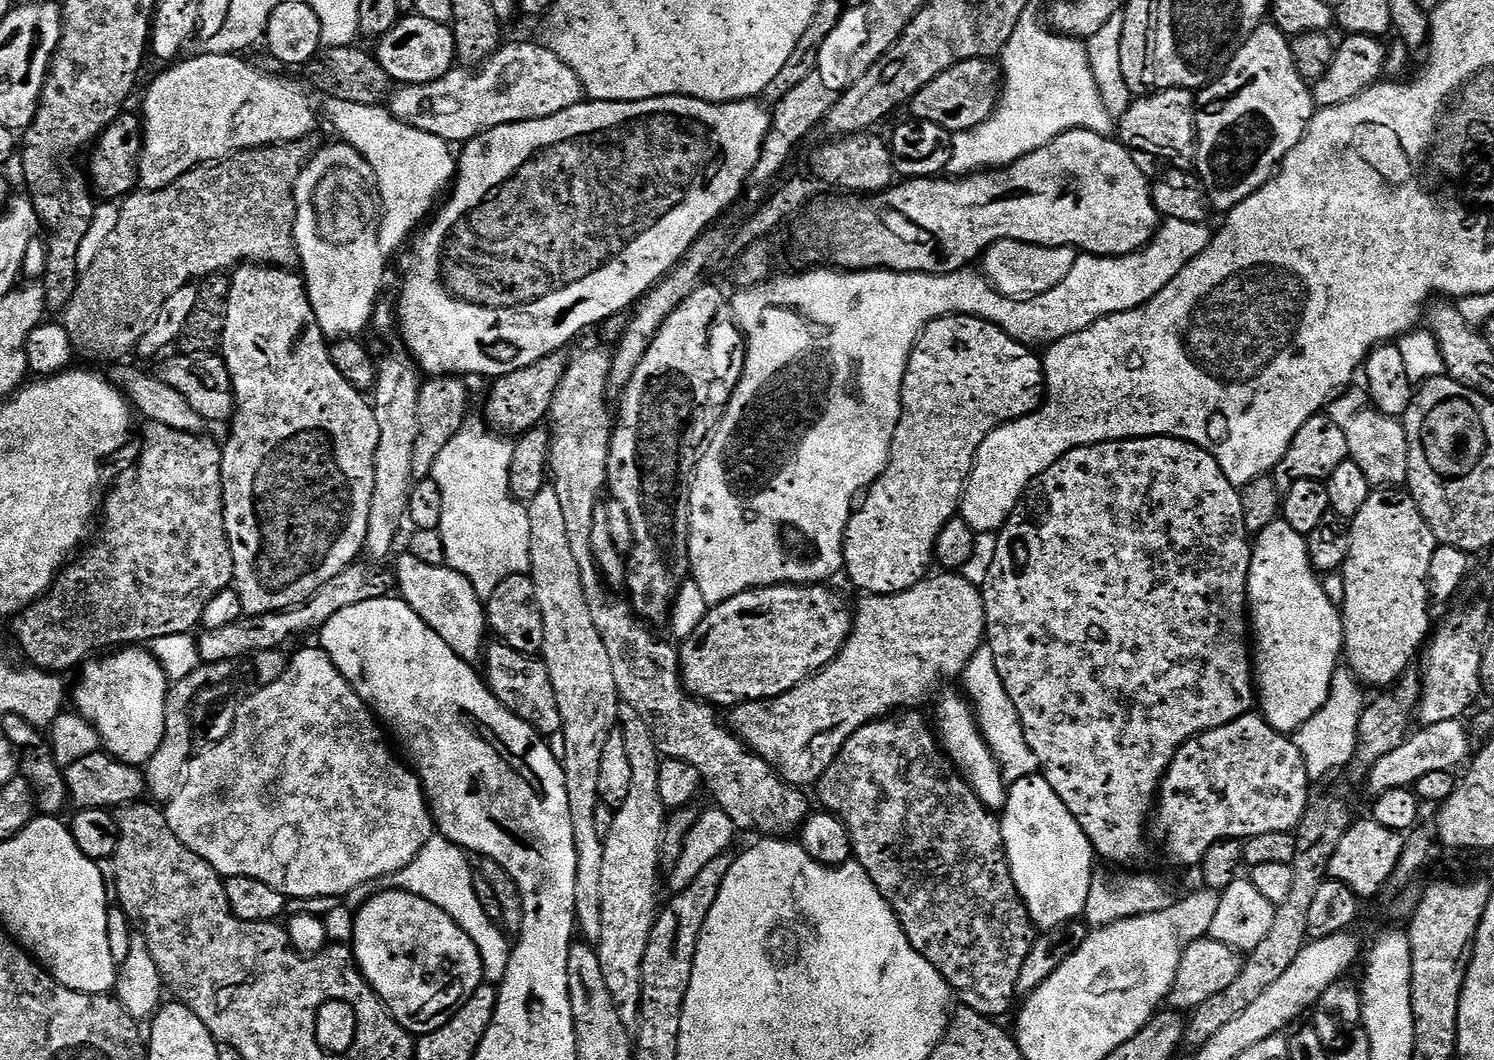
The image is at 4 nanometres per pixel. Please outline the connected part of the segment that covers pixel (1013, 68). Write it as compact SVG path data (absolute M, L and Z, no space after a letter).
M1035 7L1018 18L1010 42L1002 53L1002 91L996 108L978 126L952 136L952 153L946 169L952 178L994 168L1007 168L1018 158L1046 146L1071 128L1085 128L1103 136L1114 128L1114 117L1100 97L1088 61L1088 49L1079 39L1061 36L1040 25Z

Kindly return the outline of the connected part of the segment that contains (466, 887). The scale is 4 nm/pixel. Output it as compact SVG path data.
M433 834L418 850L414 862L410 862L401 872L395 872L390 877L392 888L401 888L403 892L409 892L415 896L426 898L426 902L434 902L455 924L473 940L479 948L480 957L483 960L483 974L487 983L499 985L504 980L506 968L511 958L511 941L507 940L503 932L491 920L486 912L479 894L476 892L476 884L472 881L474 868L468 865L469 853L460 845L445 836Z

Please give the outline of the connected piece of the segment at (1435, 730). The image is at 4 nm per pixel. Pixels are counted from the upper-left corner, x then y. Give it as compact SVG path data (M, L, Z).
M1451 720L1450 722L1425 724L1419 729L1421 732L1413 731L1404 744L1398 746L1398 750L1386 754L1382 762L1372 767L1366 777L1369 790L1372 791L1372 794L1379 794L1395 788L1407 788L1415 786L1418 778L1423 778L1425 774L1434 774L1434 770L1443 772L1456 770L1460 763L1463 765L1469 759L1473 751L1472 744L1468 741L1468 732L1462 725L1460 720Z

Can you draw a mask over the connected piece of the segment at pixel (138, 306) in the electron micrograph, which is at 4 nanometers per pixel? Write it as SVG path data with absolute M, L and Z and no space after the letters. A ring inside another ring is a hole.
M308 142L268 144L264 148L243 148L240 152L234 152L231 156L225 156L223 160L205 164L199 168L190 170L186 174L182 174L182 178L178 178L170 186L166 186L162 190L154 190L153 192L145 192L143 190L133 191L119 205L119 212L113 232L107 238L105 245L98 250L98 256L92 262L92 266L79 275L73 297L62 312L62 323L71 338L73 347L77 351L88 352L100 360L112 360L111 362L123 361L125 359L124 355L131 348L132 351L139 349L140 339L146 334L148 325L156 319L156 315L160 313L162 306L170 298L170 294L180 294L182 286L203 281L209 276L227 273L229 270L243 264L275 265L277 268L291 269L294 264L294 257L296 256L296 242L292 239L296 179L313 151L313 145L308 145Z

